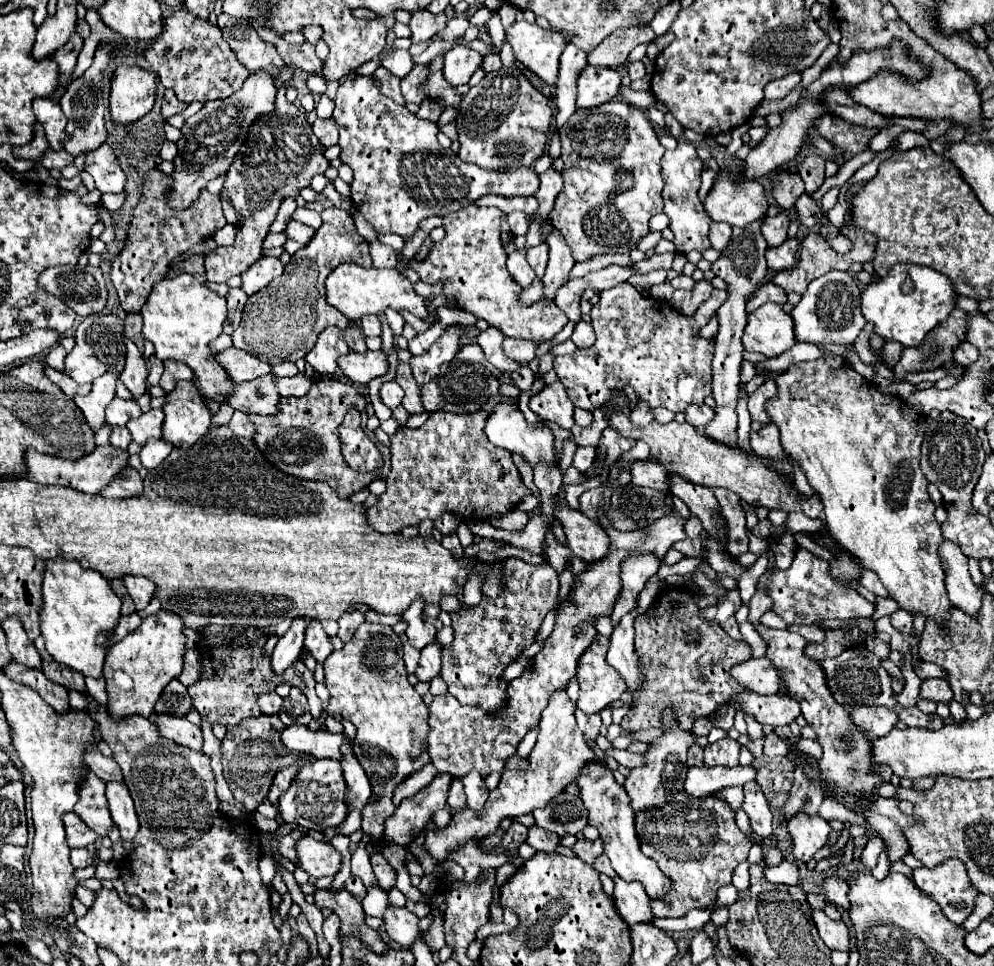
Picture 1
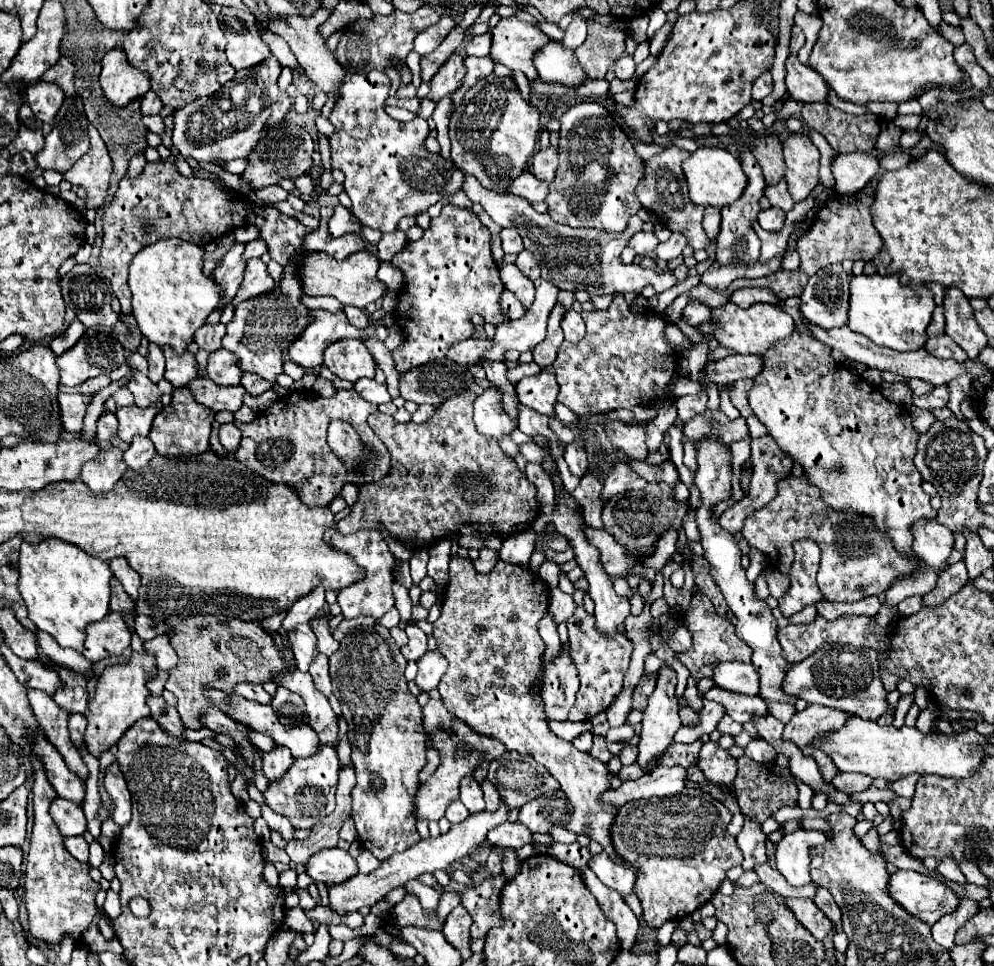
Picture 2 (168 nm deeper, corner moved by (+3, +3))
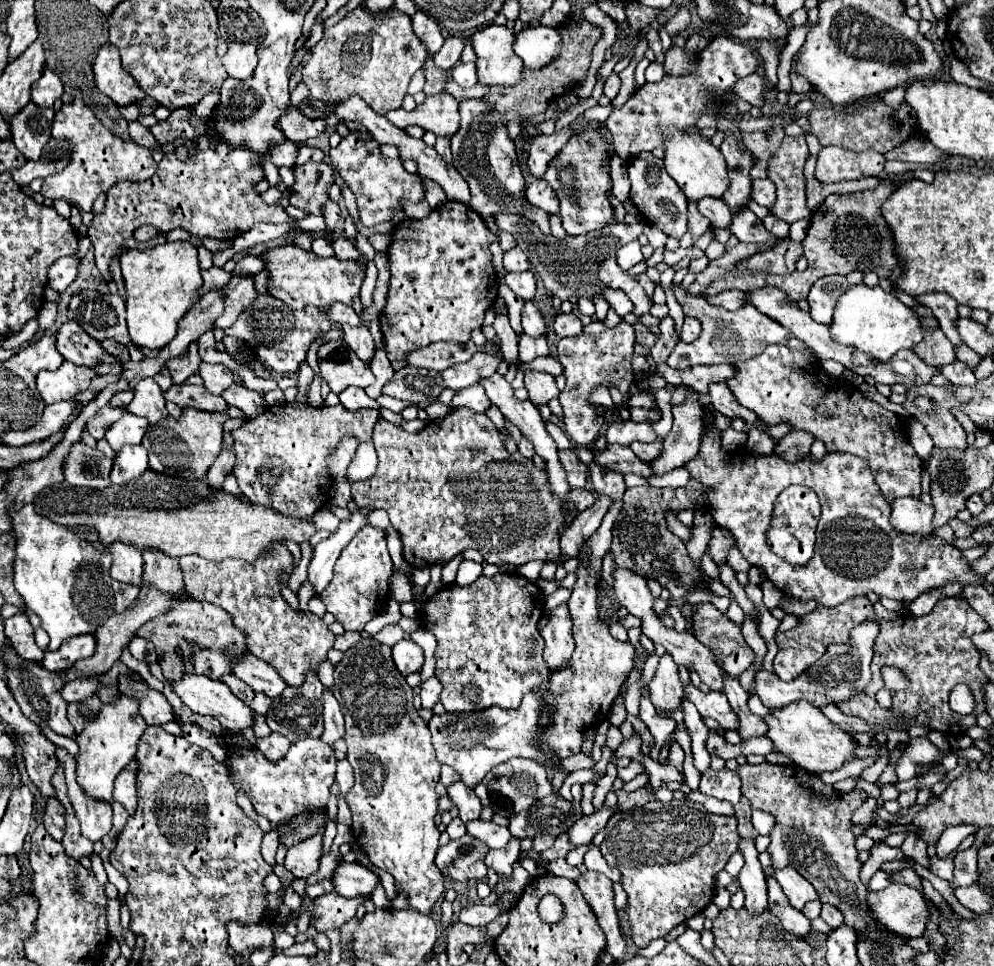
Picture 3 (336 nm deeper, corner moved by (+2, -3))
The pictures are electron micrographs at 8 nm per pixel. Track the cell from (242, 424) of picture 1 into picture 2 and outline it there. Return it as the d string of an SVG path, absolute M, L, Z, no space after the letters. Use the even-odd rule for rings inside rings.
M234 423L220 425L220 429L218 429L218 439L220 439L222 447L224 447L228 453L232 453L232 451L236 451L236 447L238 447L238 443L240 443L240 431L236 429Z

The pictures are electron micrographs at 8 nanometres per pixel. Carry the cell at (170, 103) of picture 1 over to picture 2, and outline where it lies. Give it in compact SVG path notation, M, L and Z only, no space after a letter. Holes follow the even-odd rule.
M148 91L140 99L140 111L142 111L142 115L156 115L156 113L160 113L160 109L162 109L162 101L160 101L160 97L154 91Z

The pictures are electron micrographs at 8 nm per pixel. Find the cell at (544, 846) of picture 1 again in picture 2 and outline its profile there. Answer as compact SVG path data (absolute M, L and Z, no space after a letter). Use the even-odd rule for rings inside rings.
M506 821L488 833L488 841L496 847L502 845L502 847L516 847L518 849L526 843L532 843L532 833L518 821L516 823Z

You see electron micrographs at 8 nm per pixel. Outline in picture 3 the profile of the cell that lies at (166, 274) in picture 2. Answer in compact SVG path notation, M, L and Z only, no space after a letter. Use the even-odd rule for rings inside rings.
M189 241L163 243L145 251L129 251L121 257L121 271L127 289L127 329L139 347L161 349L175 335L179 321L199 303L203 277L197 247Z

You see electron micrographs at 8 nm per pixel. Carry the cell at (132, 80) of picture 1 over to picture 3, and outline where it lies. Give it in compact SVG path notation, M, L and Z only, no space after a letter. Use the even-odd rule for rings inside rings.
M113 45L101 47L101 53L97 53L93 61L93 73L97 89L113 99L119 107L131 105L147 97L145 91L139 89L137 81L121 67L119 51Z

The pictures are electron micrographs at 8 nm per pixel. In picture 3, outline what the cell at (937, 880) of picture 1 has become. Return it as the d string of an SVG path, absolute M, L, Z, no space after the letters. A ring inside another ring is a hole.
M891 883L881 891L869 893L873 917L889 931L905 937L921 937L929 923L929 899L915 887Z

